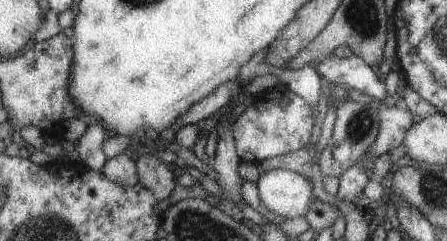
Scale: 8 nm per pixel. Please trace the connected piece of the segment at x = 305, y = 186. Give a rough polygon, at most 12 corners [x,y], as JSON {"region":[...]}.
{"region":[[286,169],[261,172],[261,205],[286,219],[304,216],[312,183]]}

